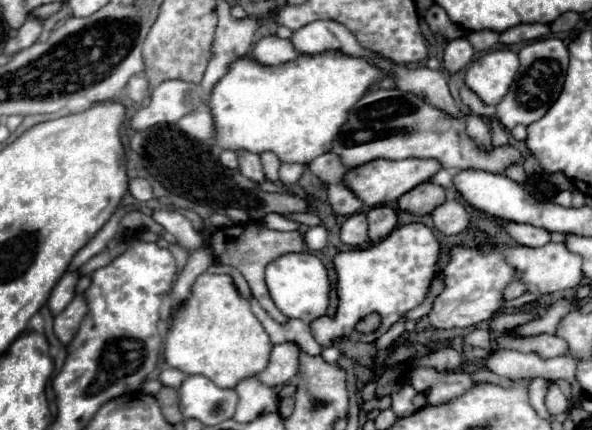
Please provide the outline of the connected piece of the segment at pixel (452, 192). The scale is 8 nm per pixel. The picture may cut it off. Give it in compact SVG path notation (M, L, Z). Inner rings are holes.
M443 164L441 166L442 169L432 178L432 182L445 188L448 200L461 198L461 194L454 188L453 178L463 171L463 168L443 168Z

